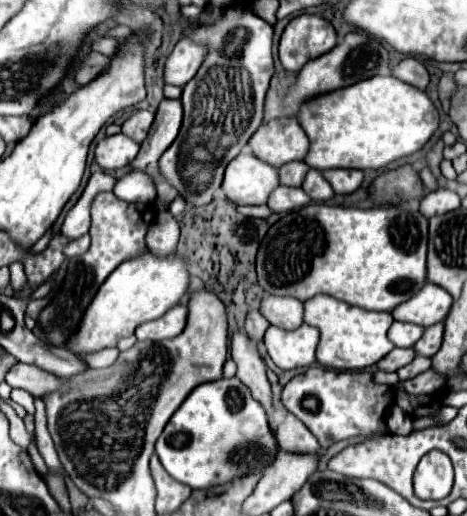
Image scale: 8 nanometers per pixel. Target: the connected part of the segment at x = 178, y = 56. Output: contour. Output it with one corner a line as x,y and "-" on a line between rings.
182,38
166,60
166,72
164,72
166,84
184,86
198,72
202,58
204,58
202,46

